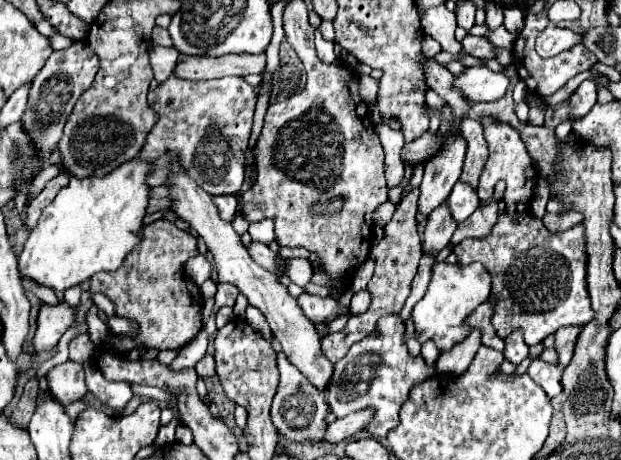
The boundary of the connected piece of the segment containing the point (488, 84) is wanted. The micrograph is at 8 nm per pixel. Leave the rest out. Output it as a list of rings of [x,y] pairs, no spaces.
[[[470,66],[470,68],[464,68],[464,72],[460,76],[454,76],[454,88],[460,90],[462,96],[474,104],[476,102],[494,102],[494,100],[502,98],[506,94],[508,84],[510,84],[510,80],[502,72],[492,72],[486,66]]]

